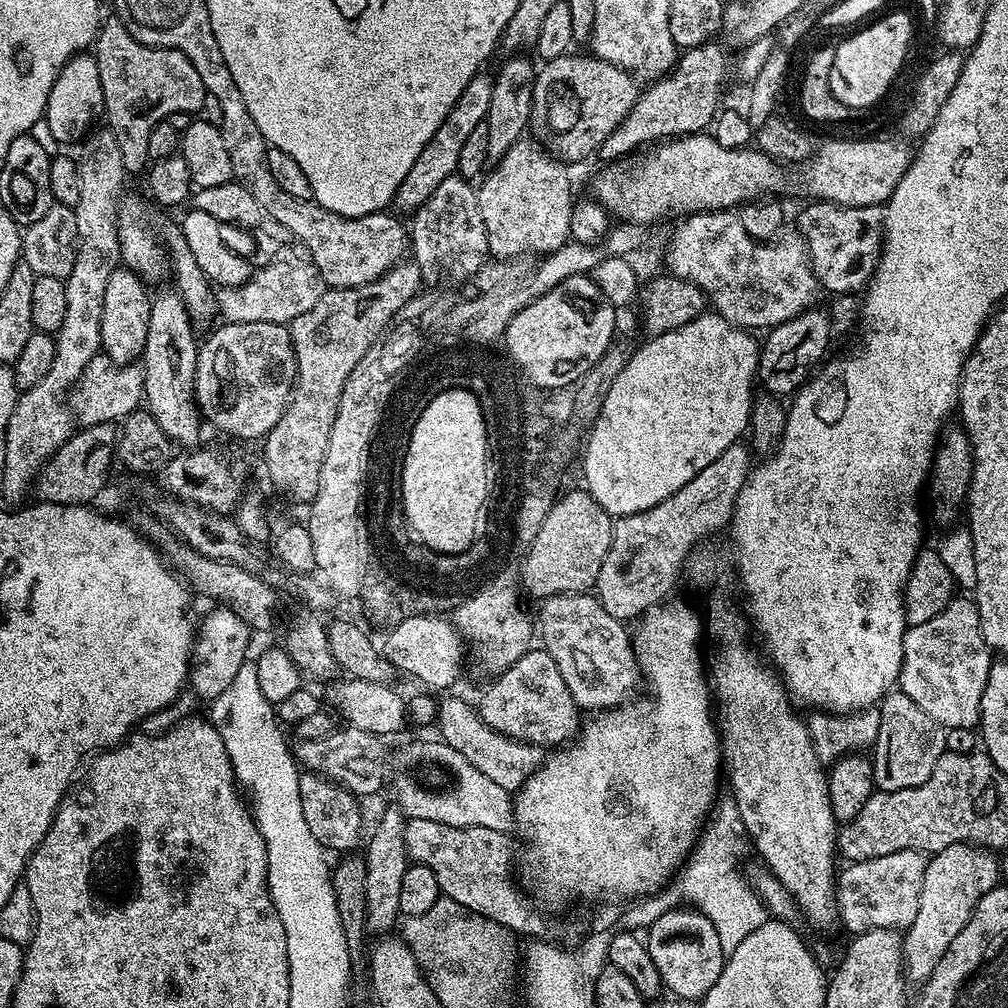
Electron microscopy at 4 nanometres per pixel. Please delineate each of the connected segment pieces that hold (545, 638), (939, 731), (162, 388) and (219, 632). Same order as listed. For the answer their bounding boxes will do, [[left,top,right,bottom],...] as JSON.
[[538,592,642,714],[870,690,946,792],[142,290,202,450],[188,606,254,702]]

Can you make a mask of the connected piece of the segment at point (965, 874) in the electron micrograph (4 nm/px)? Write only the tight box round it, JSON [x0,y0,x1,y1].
[903,844,1001,982]

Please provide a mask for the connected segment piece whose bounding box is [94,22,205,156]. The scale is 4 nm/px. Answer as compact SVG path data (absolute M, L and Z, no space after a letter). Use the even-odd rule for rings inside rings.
M113 22L105 23L96 33L94 55L102 78L103 115L114 138L118 138L122 156L148 156L144 153L144 136L150 136L150 130L174 111L201 111L205 93L186 54L173 48L146 46L135 40L124 24Z

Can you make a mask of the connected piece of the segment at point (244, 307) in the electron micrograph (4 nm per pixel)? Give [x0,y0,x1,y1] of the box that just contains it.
[214,260,326,325]

